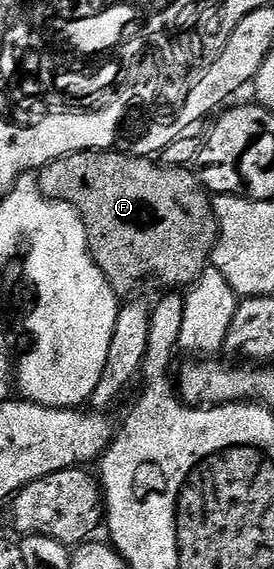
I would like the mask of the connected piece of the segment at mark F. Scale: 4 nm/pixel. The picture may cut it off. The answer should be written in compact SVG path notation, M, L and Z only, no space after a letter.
M88 151L86 153L70 153L56 161L50 161L44 169L38 170L37 180L39 190L45 194L48 201L60 201L69 203L81 215L81 219L87 228L87 246L91 252L92 259L97 263L99 270L105 275L105 279L113 287L115 296L120 299L127 299L142 281L147 281L151 276L155 276L163 285L167 287L179 287L175 285L185 285L191 287L199 277L209 268L213 261L215 251L215 238L219 235L219 225L215 222L215 206L198 176L190 168L165 165L150 157L133 157L130 152L115 153L116 151Z

